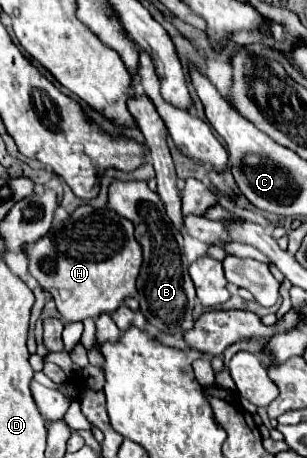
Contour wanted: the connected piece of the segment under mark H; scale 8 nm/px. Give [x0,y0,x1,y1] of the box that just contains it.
[22,205,142,323]

